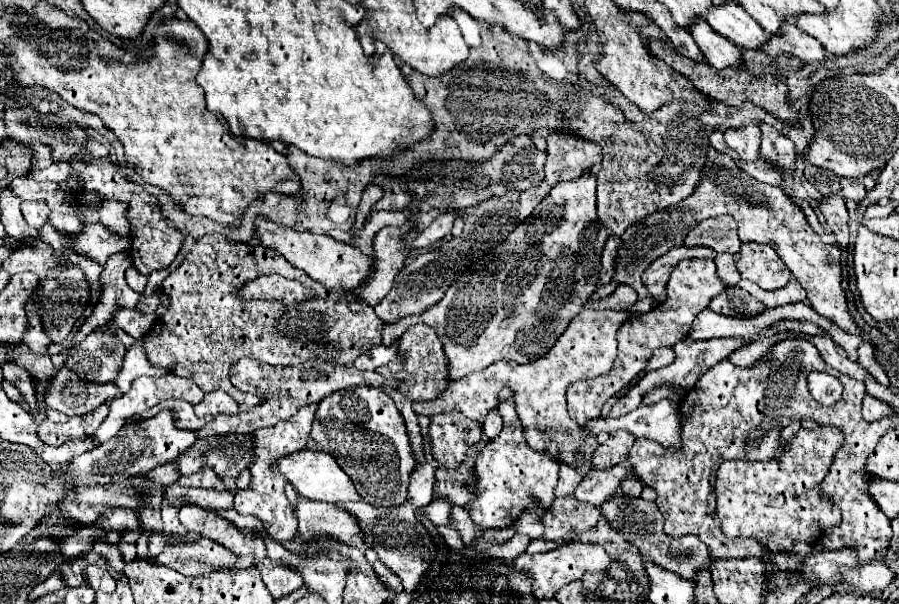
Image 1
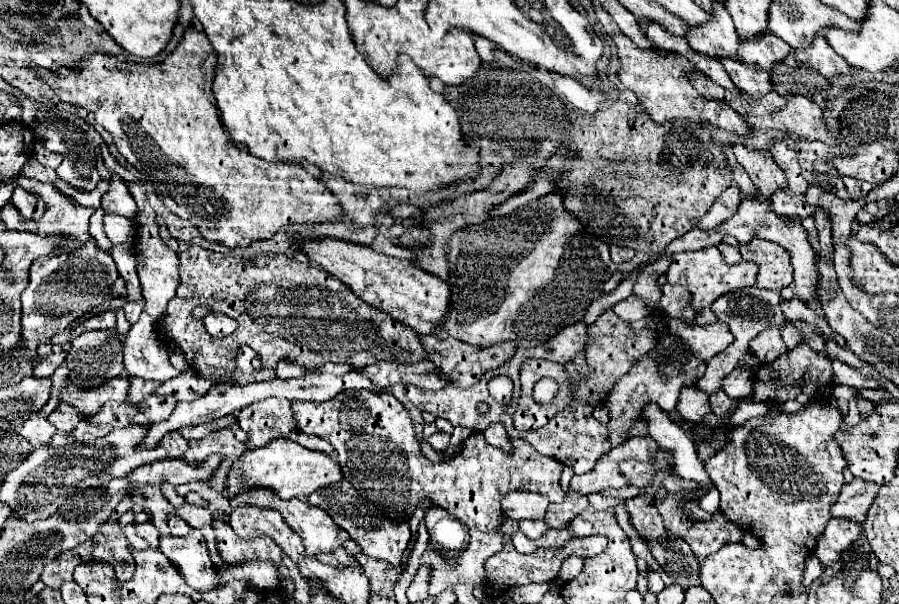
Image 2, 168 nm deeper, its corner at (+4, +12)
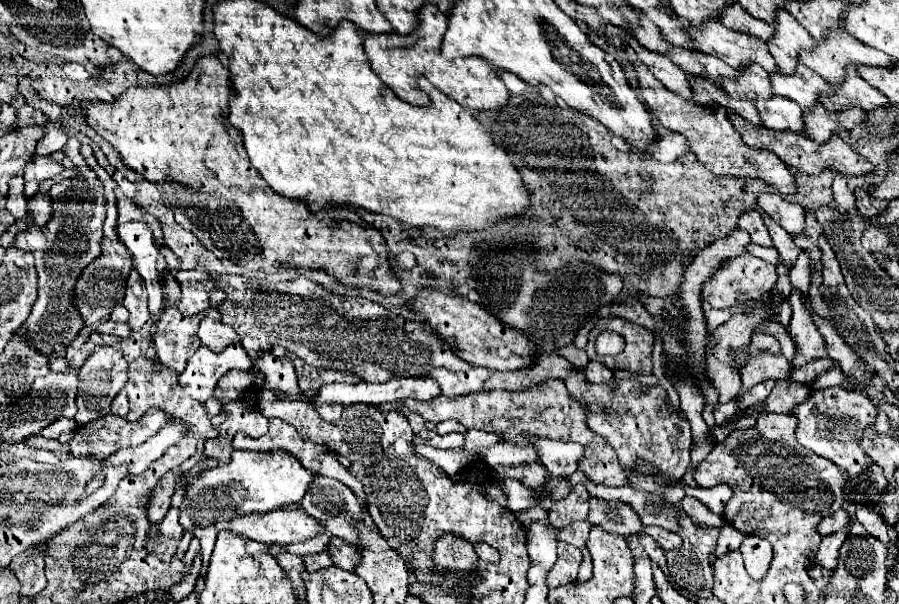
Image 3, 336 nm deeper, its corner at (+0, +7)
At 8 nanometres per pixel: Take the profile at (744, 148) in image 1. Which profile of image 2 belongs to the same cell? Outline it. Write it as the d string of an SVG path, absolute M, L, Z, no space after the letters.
M733 146L733 154L737 162L745 168L753 184L757 186L759 194L773 196L777 190L787 190L787 178L781 168L777 168L775 162L769 162L769 158L747 150L743 146Z

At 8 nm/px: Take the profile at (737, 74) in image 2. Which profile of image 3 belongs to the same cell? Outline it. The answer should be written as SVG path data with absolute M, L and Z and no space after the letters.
M773 95L769 99L757 99L755 103L759 115L761 115L761 123L769 129L791 129L795 133L805 133L805 125L803 125L803 109L797 107L797 103L793 103L791 99Z

